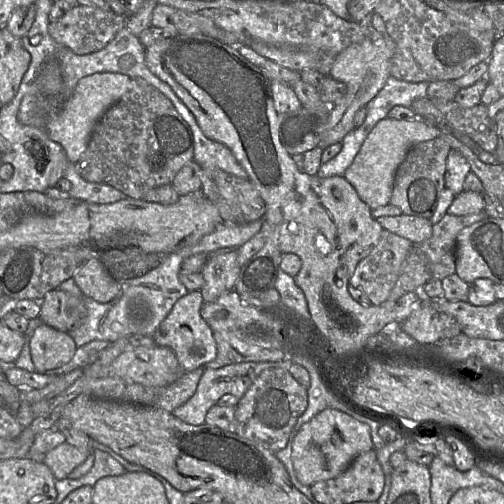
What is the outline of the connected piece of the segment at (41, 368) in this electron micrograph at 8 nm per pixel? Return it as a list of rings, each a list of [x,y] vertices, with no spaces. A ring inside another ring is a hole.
[[[45,324],[37,327],[29,341],[31,360],[38,373],[60,368],[73,358],[76,344],[68,333]]]

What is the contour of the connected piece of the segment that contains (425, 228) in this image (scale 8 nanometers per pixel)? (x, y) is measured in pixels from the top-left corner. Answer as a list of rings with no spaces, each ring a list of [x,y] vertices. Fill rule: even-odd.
[[[401,214],[398,216],[381,216],[375,219],[384,230],[410,240],[418,245],[432,235],[430,219]]]

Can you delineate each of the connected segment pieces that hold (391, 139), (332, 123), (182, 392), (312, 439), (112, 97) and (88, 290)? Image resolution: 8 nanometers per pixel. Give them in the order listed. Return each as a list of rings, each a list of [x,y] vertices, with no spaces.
[[[418,117],[410,120],[384,118],[368,134],[353,162],[344,172],[344,178],[371,210],[385,206],[390,202],[397,168],[408,151],[420,142],[435,139],[439,134],[440,130],[436,126]]]
[[[386,32],[381,34],[383,39],[372,41],[365,37],[361,42],[348,46],[336,57],[329,76],[345,83],[347,92],[338,103],[329,108],[328,122],[324,126],[318,144],[321,149],[341,142],[344,136],[354,129],[356,112],[376,96],[389,78],[395,43]]]
[[[199,367],[192,372],[184,372],[173,384],[160,388],[154,405],[172,414],[176,408],[185,404],[194,395],[205,370],[204,367]]]
[[[326,408],[305,423],[294,438],[292,463],[297,479],[311,487],[319,481],[337,477],[361,453],[373,449],[368,424],[332,408]]]
[[[100,72],[81,78],[64,109],[54,118],[47,120],[42,117],[35,106],[31,96],[25,95],[21,100],[17,119],[24,125],[44,127],[48,137],[60,144],[67,156],[67,159],[75,164],[90,141],[93,129],[103,114],[129,90],[131,78],[111,72]]]
[[[98,259],[84,262],[74,273],[73,278],[82,293],[99,303],[108,303],[120,292],[115,280]]]

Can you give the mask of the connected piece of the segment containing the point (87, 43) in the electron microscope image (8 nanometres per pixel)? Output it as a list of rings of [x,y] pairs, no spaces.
[[[76,5],[48,24],[49,35],[77,55],[104,48],[125,26],[126,17],[112,10]]]

